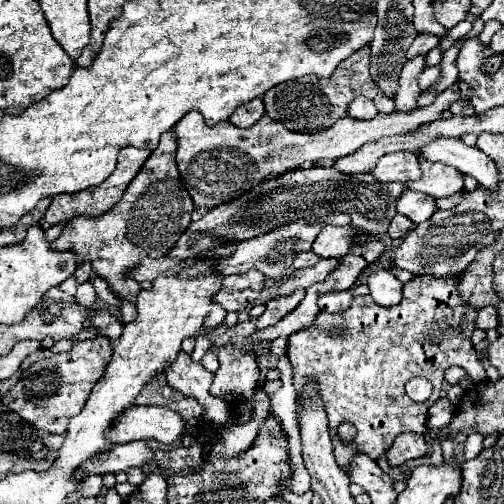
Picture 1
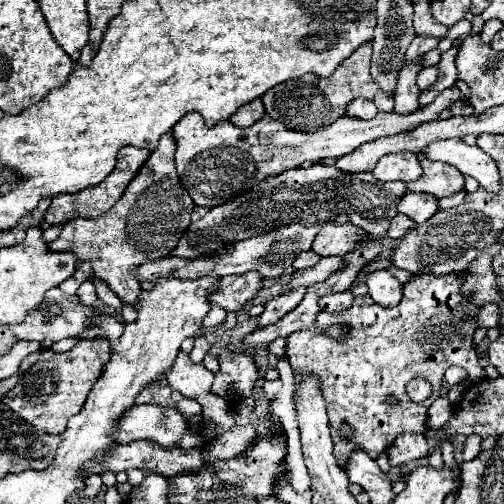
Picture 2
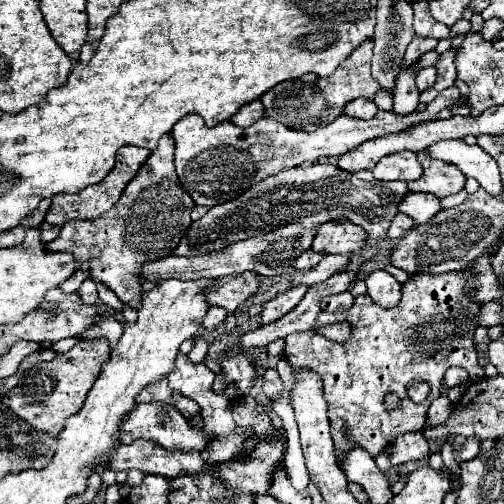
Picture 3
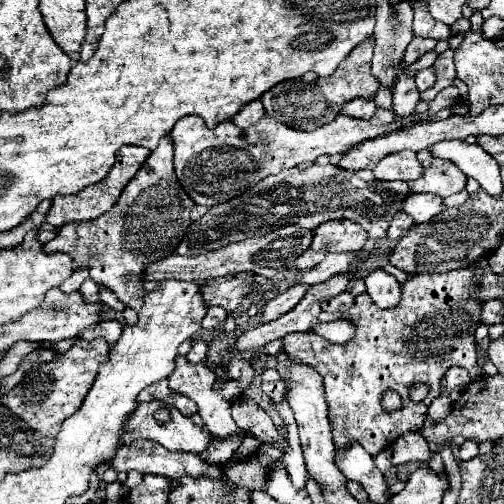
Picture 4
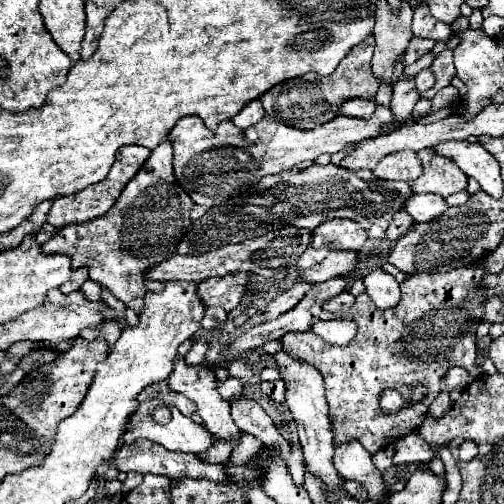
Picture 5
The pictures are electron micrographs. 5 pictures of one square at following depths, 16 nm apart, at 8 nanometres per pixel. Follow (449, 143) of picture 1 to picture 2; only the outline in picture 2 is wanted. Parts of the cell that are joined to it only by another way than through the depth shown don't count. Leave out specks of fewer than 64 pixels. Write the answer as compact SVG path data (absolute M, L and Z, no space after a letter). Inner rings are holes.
M438 140L422 150L430 160L442 160L456 166L464 176L472 176L492 194L500 192L500 174L496 162L478 146L468 146L464 140Z

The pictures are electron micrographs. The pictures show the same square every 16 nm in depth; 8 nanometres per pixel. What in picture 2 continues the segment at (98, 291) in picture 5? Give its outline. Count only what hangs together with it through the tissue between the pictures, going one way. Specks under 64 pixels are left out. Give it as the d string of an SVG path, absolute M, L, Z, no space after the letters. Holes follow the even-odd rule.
M86 280L86 282L78 288L78 292L76 292L76 294L80 296L80 300L84 300L84 304L96 304L96 300L98 300L96 286L94 286L94 282L92 282L92 280Z

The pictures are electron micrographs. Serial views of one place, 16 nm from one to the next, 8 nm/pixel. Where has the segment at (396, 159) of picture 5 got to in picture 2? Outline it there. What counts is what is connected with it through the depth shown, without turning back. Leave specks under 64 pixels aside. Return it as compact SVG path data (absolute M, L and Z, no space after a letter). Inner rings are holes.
M406 150L406 152L396 152L396 154L388 154L380 158L372 174L376 180L382 180L382 182L388 182L388 180L410 182L422 176L422 168L416 154Z

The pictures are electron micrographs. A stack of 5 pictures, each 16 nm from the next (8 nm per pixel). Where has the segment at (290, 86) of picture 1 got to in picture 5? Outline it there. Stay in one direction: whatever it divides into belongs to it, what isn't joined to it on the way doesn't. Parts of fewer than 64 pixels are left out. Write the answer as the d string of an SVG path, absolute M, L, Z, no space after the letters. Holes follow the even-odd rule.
M366 36L356 48L344 56L334 74L330 76L298 76L296 80L280 82L268 92L260 96L260 102L268 116L280 120L294 128L308 128L308 122L328 122L336 118L338 108L344 100L350 98L366 98L374 100L378 90L378 78L372 72L372 52L374 52L374 36Z

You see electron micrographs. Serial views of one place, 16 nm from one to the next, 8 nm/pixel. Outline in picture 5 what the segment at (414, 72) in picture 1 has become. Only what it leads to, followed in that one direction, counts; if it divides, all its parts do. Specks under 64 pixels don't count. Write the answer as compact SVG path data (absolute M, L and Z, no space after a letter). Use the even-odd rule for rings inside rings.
M400 78L396 82L394 92L392 92L392 100L390 100L390 110L394 114L392 120L396 120L396 126L406 122L406 116L412 114L412 108L418 102L418 98L420 96L418 96L418 92L414 88L414 80Z

